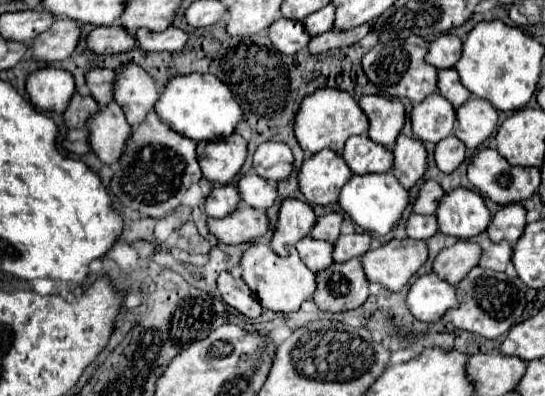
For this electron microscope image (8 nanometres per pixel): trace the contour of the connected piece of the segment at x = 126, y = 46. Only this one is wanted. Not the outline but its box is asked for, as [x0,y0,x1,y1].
[87,24,135,54]

